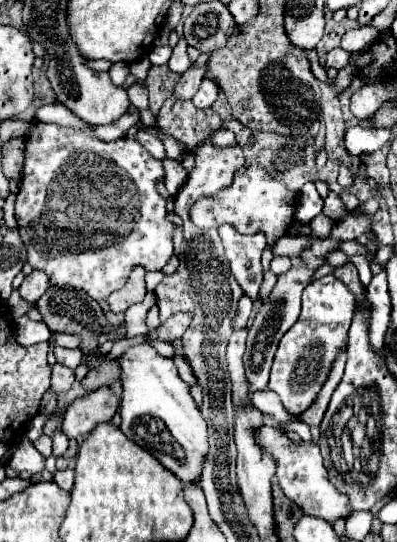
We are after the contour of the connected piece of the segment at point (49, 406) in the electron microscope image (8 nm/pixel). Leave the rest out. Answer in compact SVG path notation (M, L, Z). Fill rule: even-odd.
M48 390L44 396L42 396L42 406L38 410L38 414L42 416L52 416L56 410L56 392L54 390Z

